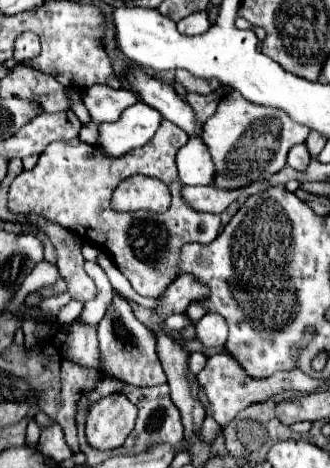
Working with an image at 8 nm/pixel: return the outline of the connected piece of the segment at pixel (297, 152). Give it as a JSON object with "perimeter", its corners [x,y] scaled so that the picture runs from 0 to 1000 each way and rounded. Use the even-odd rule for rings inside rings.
{"perimeter":[[[924,308],[888,312],[888,316],[876,321],[876,329],[870,329],[870,350],[876,350],[882,359],[906,363],[906,368],[930,363],[936,346],[942,346],[942,333],[936,333],[936,321],[930,321],[930,312],[924,312]]]}

